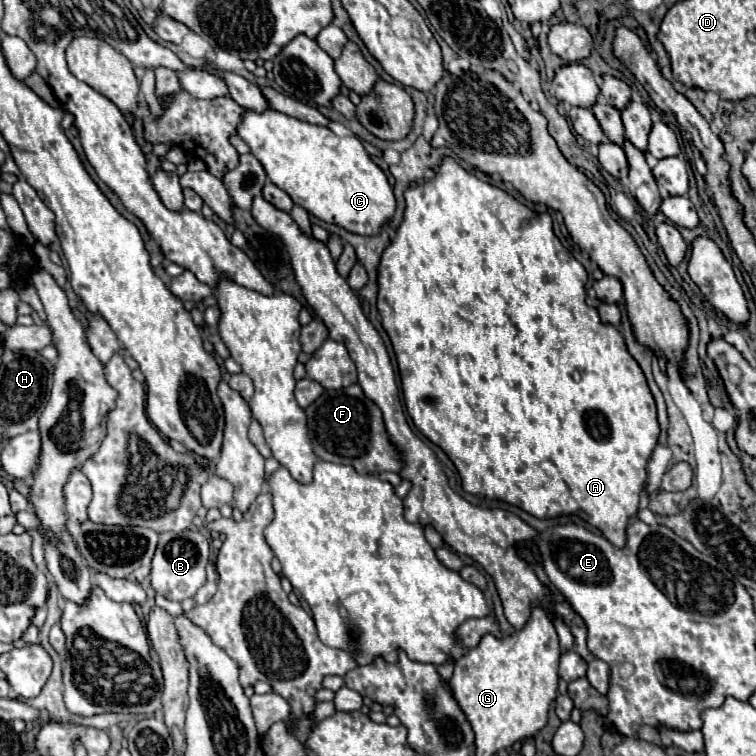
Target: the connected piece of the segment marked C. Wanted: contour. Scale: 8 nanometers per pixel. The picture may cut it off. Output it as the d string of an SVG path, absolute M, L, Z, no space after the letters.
M246 109L238 135L264 165L268 179L314 217L356 235L378 235L394 217L396 199L388 177L366 153L358 137L336 137L328 127L310 125L276 109L254 113Z

